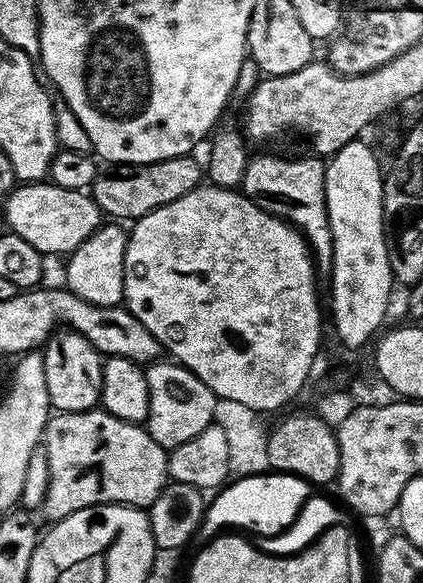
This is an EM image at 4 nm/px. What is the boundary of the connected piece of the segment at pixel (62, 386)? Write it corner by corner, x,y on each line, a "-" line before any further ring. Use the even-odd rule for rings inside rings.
70,327
51,334
42,346
45,363
45,387
49,387
52,410
60,413
80,413
96,408
103,395
103,362
99,350
94,349
80,333

